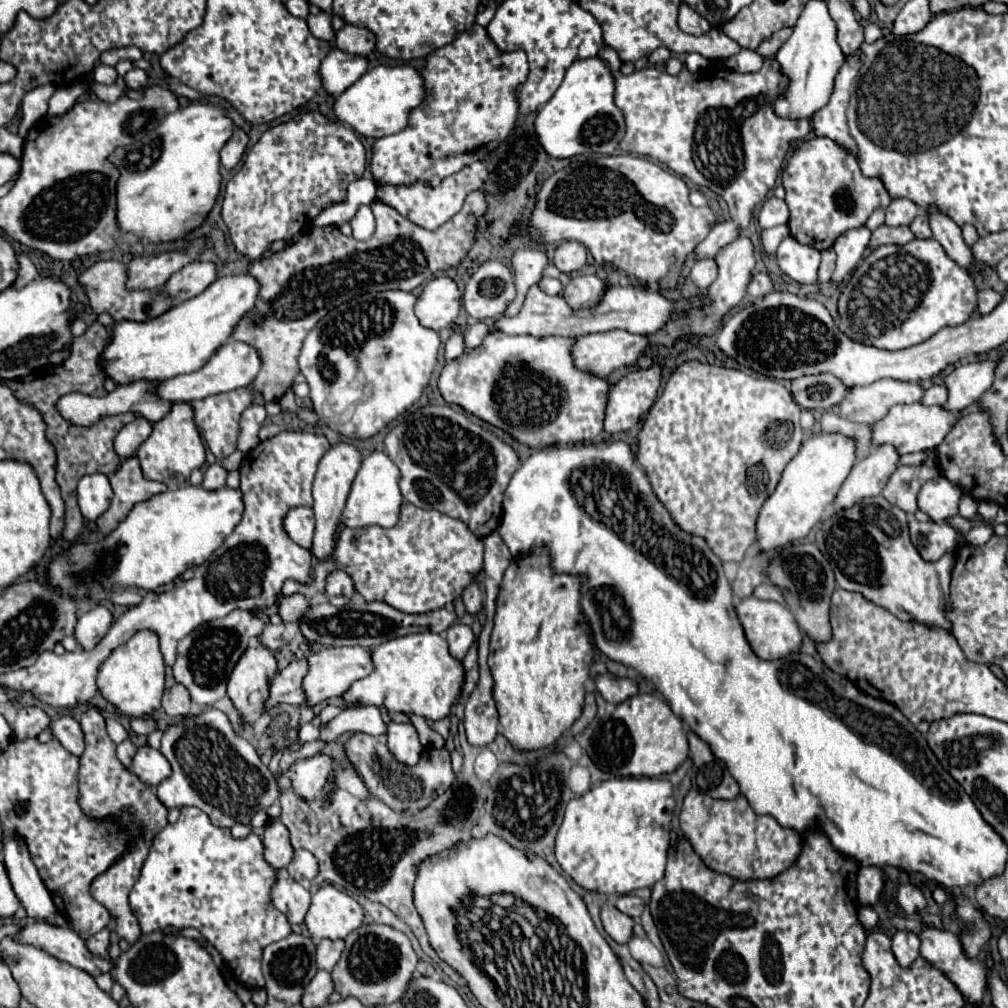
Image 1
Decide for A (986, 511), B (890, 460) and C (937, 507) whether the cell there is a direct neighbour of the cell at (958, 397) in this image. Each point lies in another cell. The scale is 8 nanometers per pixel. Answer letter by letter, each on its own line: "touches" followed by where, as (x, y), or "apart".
A: apart
B: apart
C: apart

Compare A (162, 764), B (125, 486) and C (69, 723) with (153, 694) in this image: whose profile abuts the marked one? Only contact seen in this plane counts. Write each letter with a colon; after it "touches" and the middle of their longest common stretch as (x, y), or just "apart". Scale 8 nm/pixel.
A: apart
B: apart
C: apart

